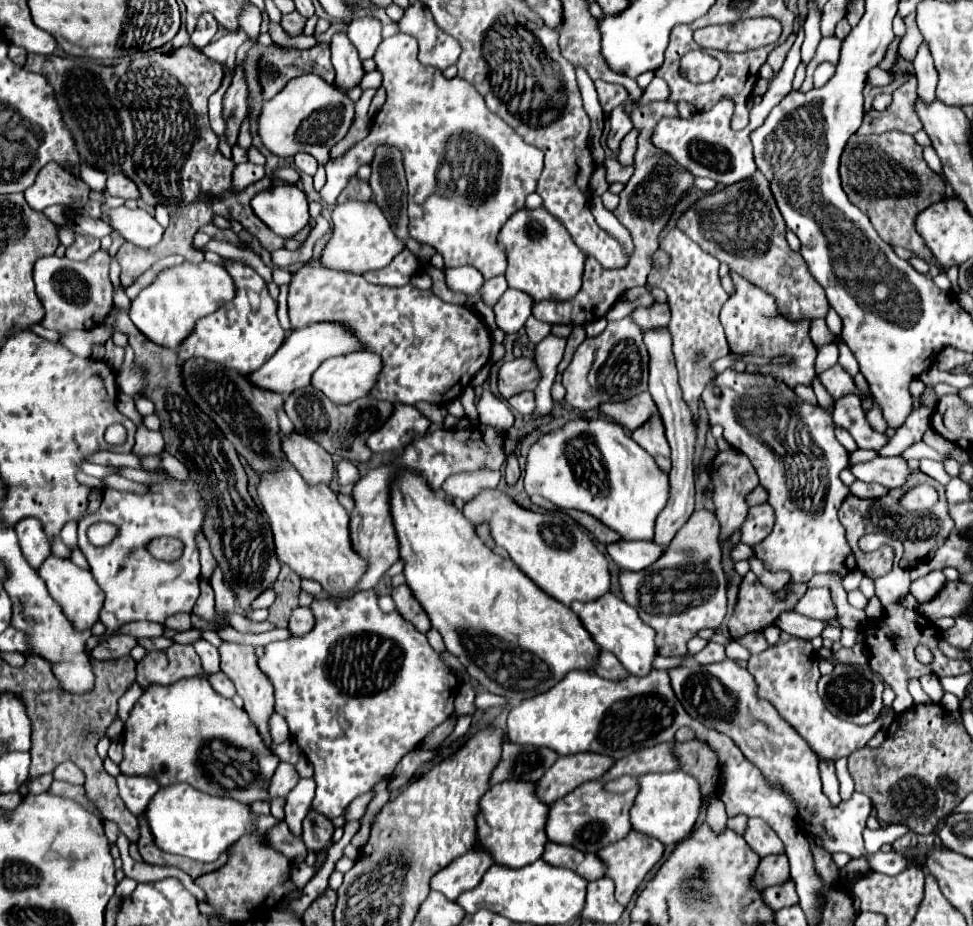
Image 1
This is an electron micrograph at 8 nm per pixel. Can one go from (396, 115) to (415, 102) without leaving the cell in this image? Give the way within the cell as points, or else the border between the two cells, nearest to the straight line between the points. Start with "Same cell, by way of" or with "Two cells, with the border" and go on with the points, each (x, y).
Same cell, by way of (405, 108)

